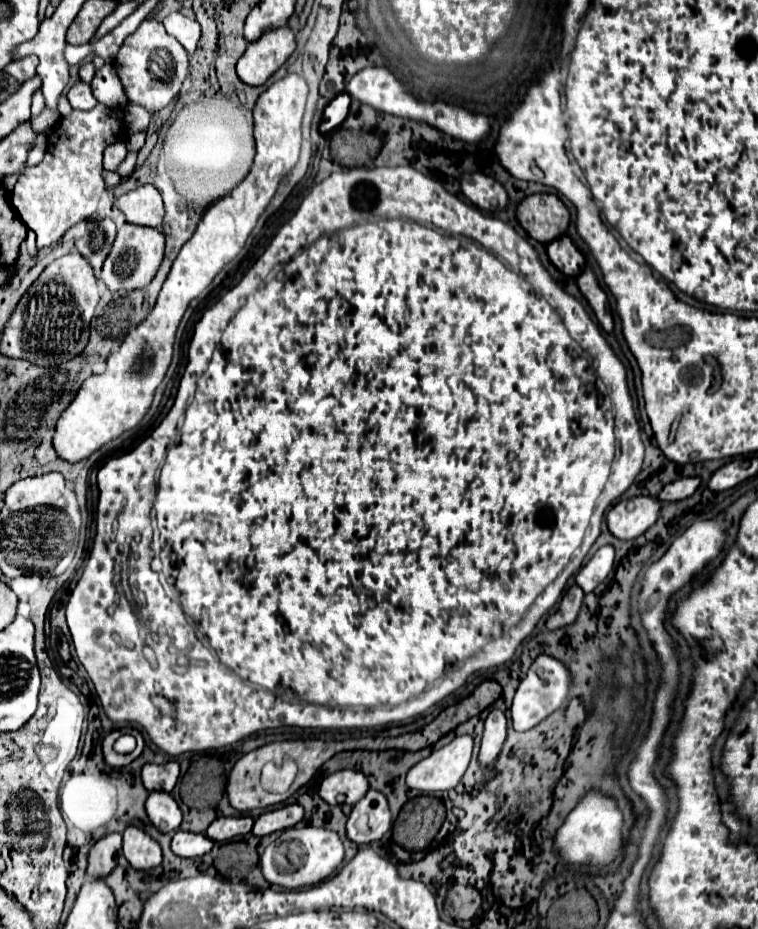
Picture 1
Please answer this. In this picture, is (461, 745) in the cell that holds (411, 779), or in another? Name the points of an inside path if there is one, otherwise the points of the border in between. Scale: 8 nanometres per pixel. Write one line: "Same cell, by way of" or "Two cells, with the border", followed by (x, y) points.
Same cell, by way of (436, 763)

